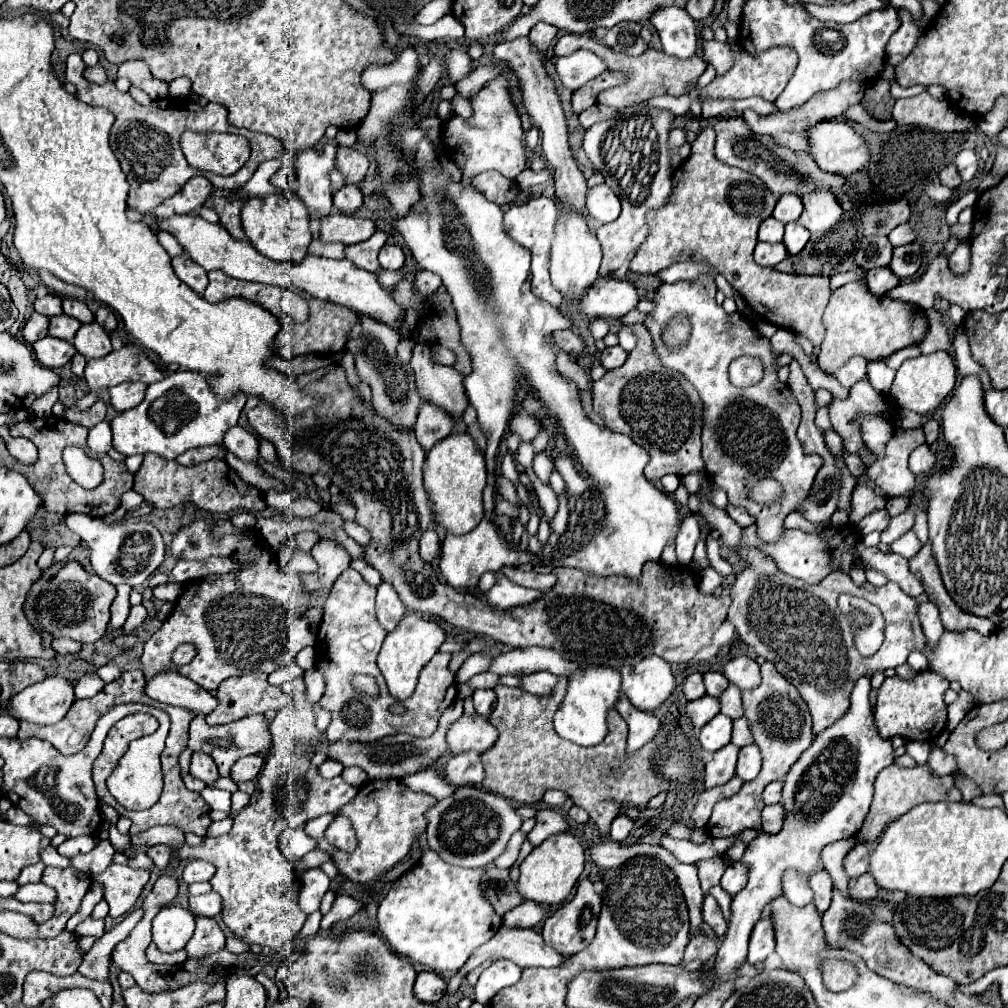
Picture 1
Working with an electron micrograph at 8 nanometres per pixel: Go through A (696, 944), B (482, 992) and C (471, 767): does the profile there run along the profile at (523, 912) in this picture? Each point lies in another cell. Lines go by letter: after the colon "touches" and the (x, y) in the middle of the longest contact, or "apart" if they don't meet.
A: apart
B: apart
C: apart

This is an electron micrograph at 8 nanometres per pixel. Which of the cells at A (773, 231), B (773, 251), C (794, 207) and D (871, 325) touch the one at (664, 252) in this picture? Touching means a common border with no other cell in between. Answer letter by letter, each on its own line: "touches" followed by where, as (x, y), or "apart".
A: touches (759, 226)
B: touches (756, 261)
C: touches (774, 207)
D: touches (822, 318)

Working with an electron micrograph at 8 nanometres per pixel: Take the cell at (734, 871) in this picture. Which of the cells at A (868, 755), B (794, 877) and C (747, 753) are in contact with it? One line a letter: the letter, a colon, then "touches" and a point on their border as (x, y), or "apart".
A: touches (747, 877)
B: apart
C: apart

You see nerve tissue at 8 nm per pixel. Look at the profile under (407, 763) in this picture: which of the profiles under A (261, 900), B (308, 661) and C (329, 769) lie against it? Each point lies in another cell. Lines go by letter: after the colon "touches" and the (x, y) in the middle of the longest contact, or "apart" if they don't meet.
A: touches (315, 742)
B: apart
C: touches (337, 761)

